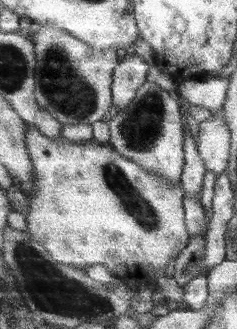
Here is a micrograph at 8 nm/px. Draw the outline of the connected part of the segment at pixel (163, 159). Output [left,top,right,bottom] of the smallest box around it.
[107,83,187,184]

